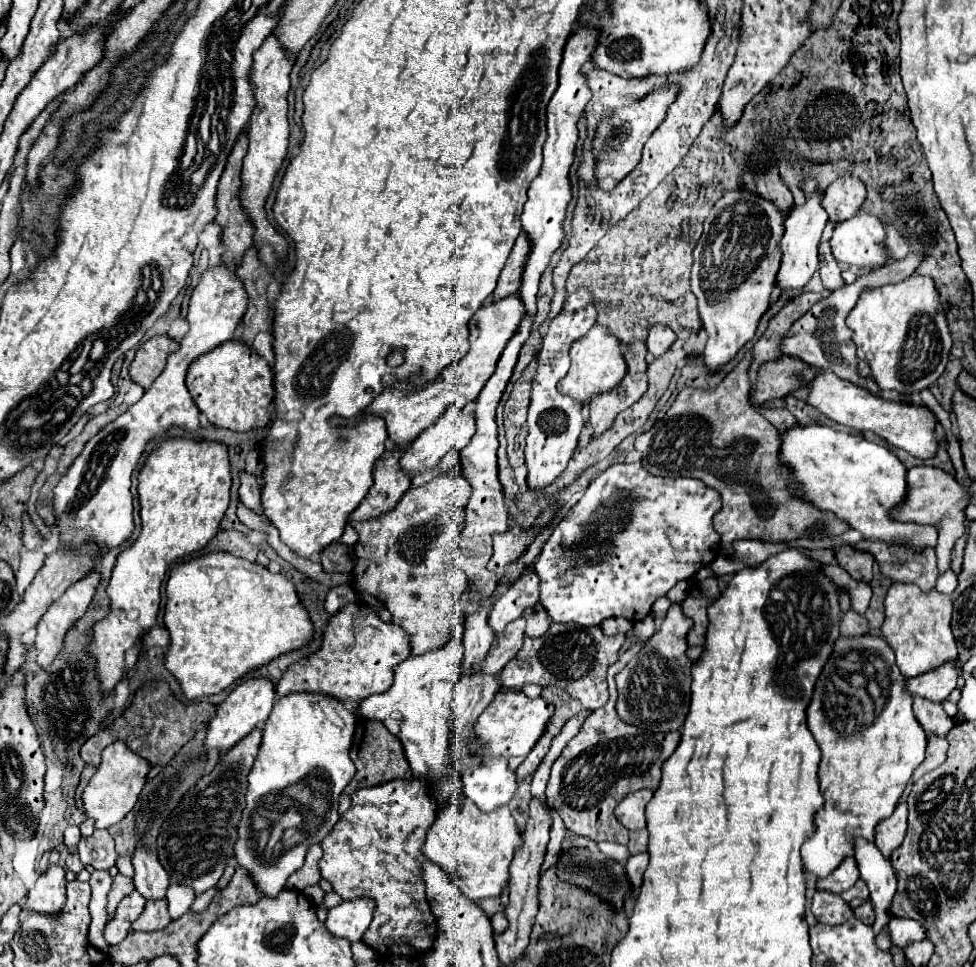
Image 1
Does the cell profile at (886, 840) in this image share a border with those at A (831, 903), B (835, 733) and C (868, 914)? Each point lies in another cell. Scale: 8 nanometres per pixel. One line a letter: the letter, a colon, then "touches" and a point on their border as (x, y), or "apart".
A: apart
B: touches (884, 819)
C: apart

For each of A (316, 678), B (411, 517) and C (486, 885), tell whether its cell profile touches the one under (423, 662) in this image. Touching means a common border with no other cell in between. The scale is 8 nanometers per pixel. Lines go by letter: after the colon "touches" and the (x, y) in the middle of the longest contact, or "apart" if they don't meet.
A: touches (392, 681)
B: touches (435, 649)
C: touches (450, 802)

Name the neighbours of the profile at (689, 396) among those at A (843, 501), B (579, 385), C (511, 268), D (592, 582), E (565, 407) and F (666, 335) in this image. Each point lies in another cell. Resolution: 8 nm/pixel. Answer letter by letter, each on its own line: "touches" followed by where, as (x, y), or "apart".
A: touches (804, 498)
B: apart
C: apart
D: touches (700, 481)
E: apart
F: apart

